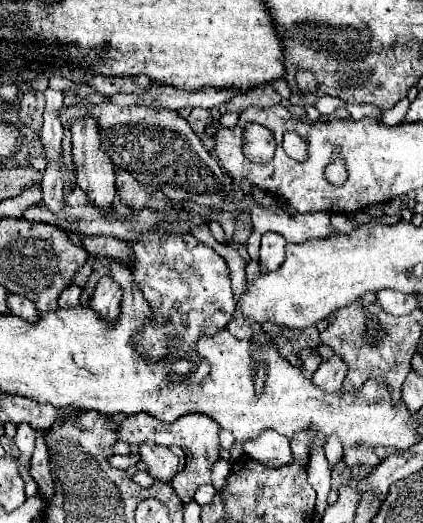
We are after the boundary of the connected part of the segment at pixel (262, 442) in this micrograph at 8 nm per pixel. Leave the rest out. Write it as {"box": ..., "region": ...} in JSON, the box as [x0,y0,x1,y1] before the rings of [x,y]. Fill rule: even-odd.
{"box":[243,430,293,466],"region":[[[265,430],[265,434],[259,434],[255,440],[243,442],[243,452],[249,458],[255,458],[257,462],[265,462],[265,466],[285,466],[293,460],[289,440],[275,430]]]}

